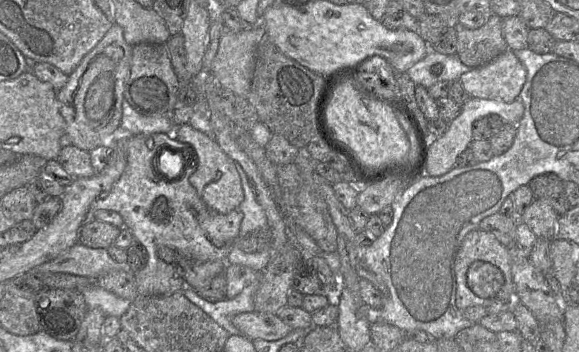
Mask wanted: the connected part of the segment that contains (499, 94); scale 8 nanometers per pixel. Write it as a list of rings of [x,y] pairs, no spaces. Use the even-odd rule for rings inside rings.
[[[507,49],[492,62],[463,73],[460,81],[471,97],[513,102],[519,97],[526,77],[527,70],[523,63],[518,59],[513,50]]]

